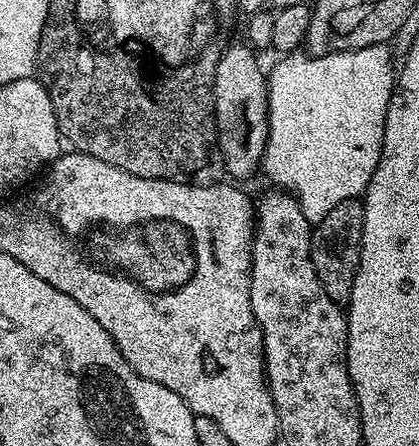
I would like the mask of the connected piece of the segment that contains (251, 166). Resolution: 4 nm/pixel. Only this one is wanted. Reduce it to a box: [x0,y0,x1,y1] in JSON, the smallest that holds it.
[214,44,268,177]

